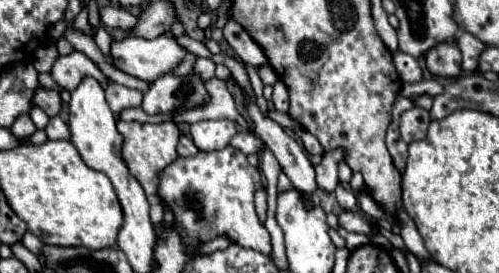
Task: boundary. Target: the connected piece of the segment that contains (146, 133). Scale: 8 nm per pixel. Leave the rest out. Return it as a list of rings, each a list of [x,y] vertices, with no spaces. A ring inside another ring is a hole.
[[[118,121],[118,133],[124,137],[122,143],[122,159],[128,167],[128,171],[138,179],[138,183],[142,185],[142,189],[146,191],[146,197],[150,201],[150,217],[154,221],[154,225],[160,225],[164,219],[164,207],[158,199],[158,171],[162,171],[162,167],[170,165],[178,153],[176,153],[176,145],[178,145],[178,137],[180,137],[180,129],[176,123],[138,123],[138,121]]]

